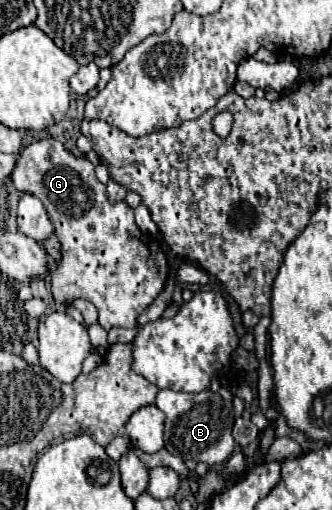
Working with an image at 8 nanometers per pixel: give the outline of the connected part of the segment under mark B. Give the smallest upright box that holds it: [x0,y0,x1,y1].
[156,390,234,466]

